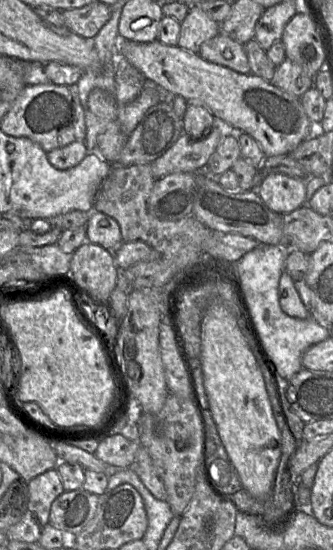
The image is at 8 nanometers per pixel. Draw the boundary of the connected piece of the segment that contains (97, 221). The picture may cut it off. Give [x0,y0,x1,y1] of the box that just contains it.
[85,210,122,252]

